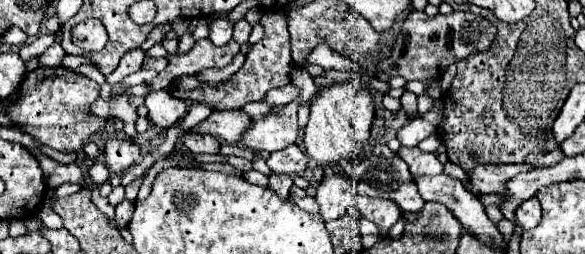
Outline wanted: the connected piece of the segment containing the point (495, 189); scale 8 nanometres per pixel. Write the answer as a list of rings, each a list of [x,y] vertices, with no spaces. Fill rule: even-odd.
[[[499,164],[499,165],[477,165],[471,180],[471,192],[477,194],[507,194],[507,182],[523,172],[531,172],[535,166],[531,164]]]

